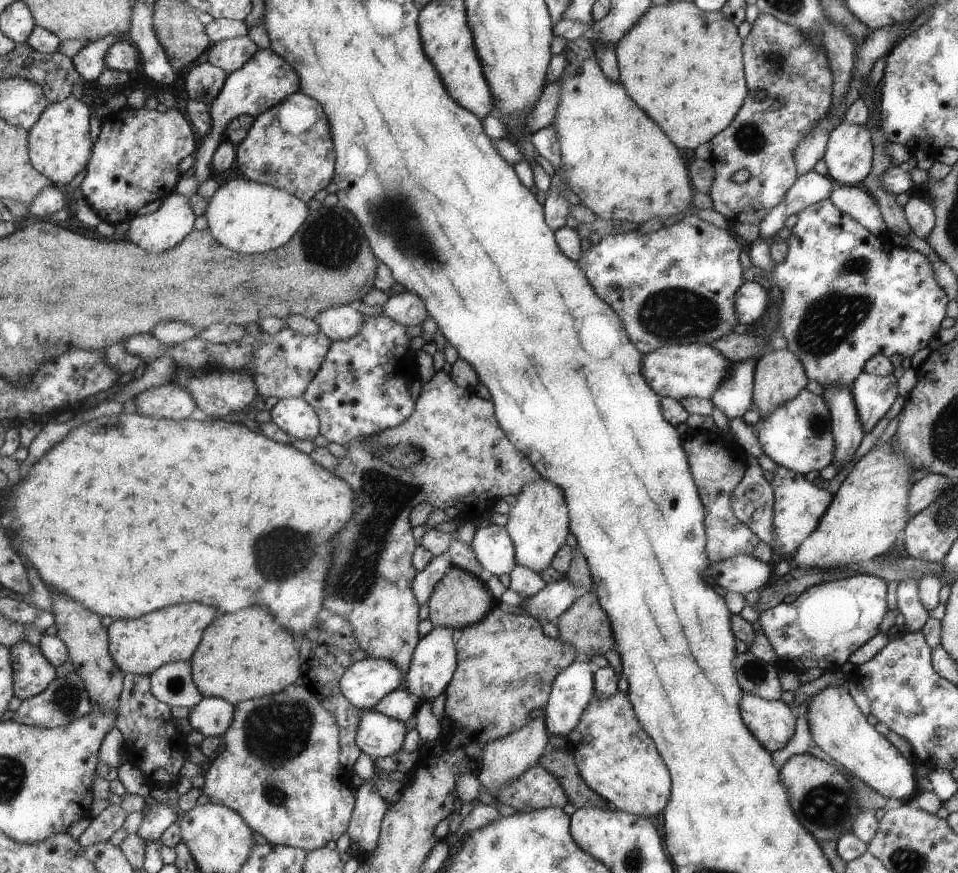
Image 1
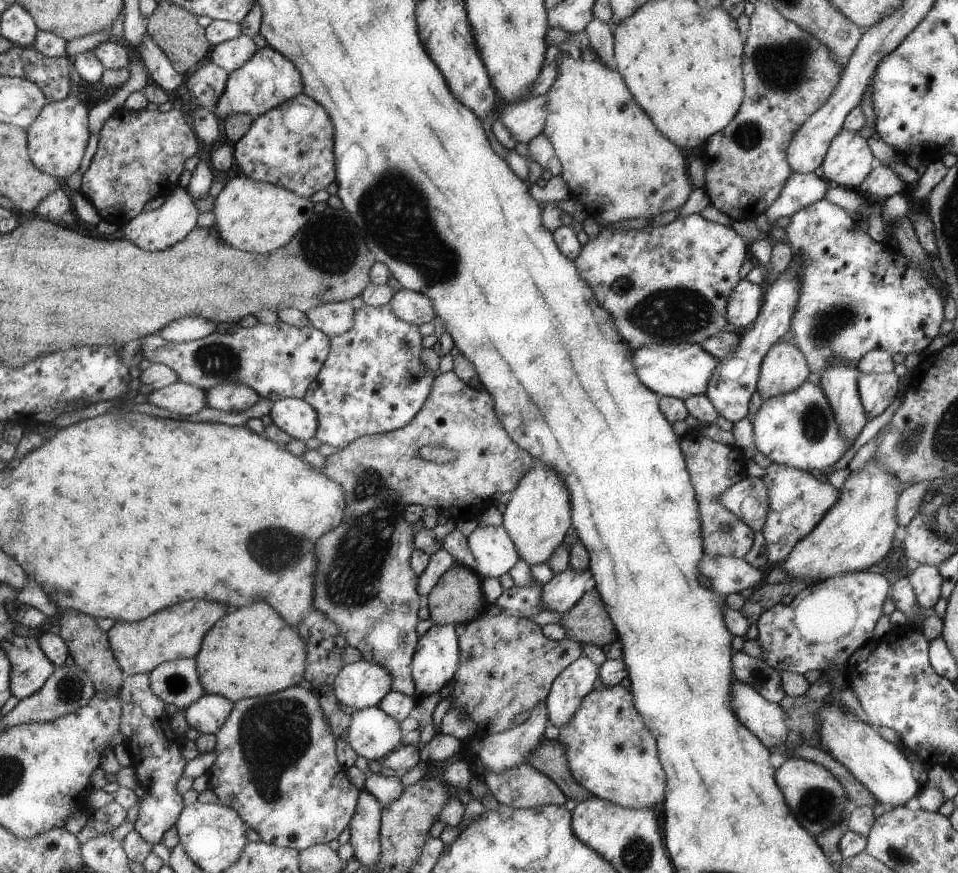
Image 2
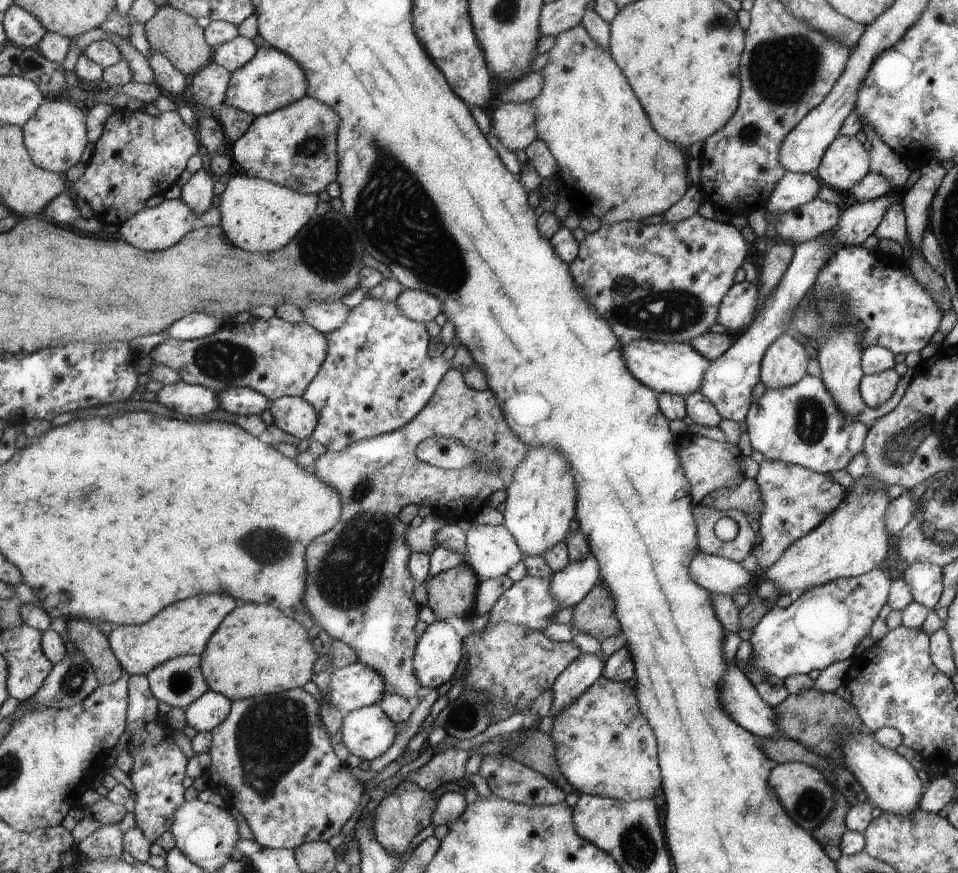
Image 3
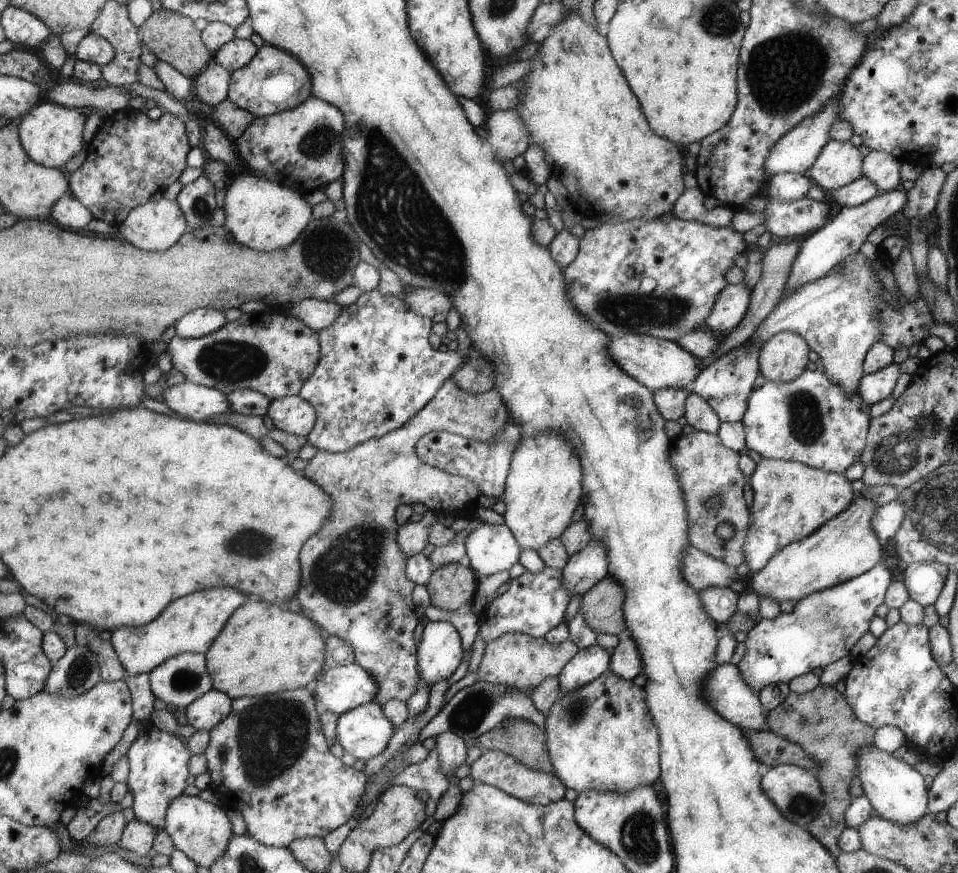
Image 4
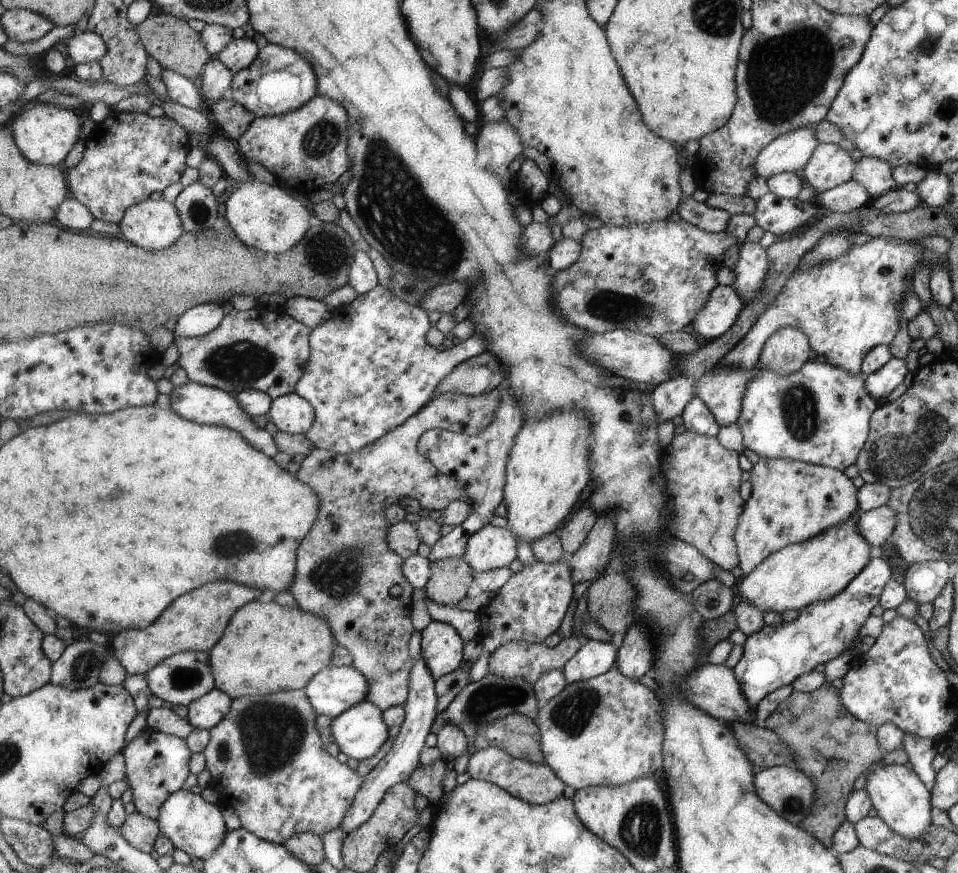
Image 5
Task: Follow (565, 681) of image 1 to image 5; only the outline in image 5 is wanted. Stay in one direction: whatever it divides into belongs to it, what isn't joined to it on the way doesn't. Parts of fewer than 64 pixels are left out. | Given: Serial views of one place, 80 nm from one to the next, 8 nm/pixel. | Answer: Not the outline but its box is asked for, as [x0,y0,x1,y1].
[564,639,616,684]

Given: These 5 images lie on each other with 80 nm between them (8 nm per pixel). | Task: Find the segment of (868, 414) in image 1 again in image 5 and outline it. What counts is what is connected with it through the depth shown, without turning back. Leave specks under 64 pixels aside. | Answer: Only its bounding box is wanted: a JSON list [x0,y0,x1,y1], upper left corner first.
[864,357,907,403]

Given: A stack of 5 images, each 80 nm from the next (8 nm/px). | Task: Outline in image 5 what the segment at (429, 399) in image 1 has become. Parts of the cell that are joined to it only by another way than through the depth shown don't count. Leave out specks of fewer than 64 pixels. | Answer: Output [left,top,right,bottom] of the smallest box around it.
[289,388,500,710]

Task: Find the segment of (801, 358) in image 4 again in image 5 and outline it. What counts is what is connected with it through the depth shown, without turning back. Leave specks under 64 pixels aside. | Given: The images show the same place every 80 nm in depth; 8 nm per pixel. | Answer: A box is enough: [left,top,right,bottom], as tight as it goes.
[757,327,811,375]

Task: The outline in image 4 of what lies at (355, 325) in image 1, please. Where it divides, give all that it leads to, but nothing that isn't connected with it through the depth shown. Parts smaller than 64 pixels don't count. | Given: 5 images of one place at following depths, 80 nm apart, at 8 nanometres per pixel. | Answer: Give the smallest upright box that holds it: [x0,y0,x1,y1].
[291,299,343,333]

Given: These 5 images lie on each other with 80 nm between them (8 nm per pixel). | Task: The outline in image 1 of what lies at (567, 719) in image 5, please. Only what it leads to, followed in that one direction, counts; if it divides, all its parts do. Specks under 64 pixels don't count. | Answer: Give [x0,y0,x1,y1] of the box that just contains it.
[567,690,671,819]

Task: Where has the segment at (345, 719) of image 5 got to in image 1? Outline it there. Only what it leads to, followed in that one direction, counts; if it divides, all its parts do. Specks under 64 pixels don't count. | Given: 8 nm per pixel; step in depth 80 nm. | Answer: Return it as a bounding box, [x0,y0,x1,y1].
[356,710,407,760]

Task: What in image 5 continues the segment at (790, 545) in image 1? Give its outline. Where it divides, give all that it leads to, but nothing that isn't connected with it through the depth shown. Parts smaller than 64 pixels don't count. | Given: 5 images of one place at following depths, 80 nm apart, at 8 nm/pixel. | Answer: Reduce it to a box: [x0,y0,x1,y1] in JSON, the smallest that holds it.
[734,457,857,575]

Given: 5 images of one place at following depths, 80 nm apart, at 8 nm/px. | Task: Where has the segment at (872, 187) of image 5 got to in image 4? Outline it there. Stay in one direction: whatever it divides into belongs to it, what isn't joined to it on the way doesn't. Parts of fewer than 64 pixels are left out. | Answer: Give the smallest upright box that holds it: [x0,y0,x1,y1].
[861,149,901,192]

